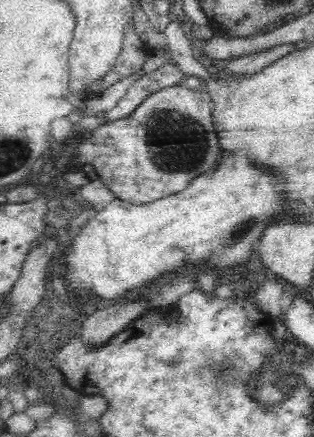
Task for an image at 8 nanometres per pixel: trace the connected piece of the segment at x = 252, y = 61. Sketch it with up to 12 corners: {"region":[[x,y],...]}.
{"region":[[292,43],[231,59],[225,66],[252,76],[297,49]]}

